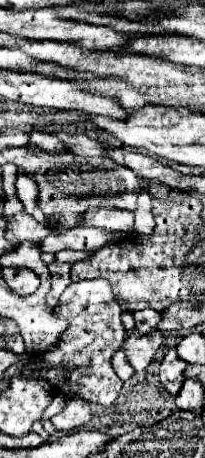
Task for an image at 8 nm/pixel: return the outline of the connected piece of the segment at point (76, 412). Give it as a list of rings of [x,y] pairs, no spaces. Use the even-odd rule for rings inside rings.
[[[68,399],[64,411],[54,415],[50,421],[58,431],[74,431],[90,421],[90,403],[84,399]]]

